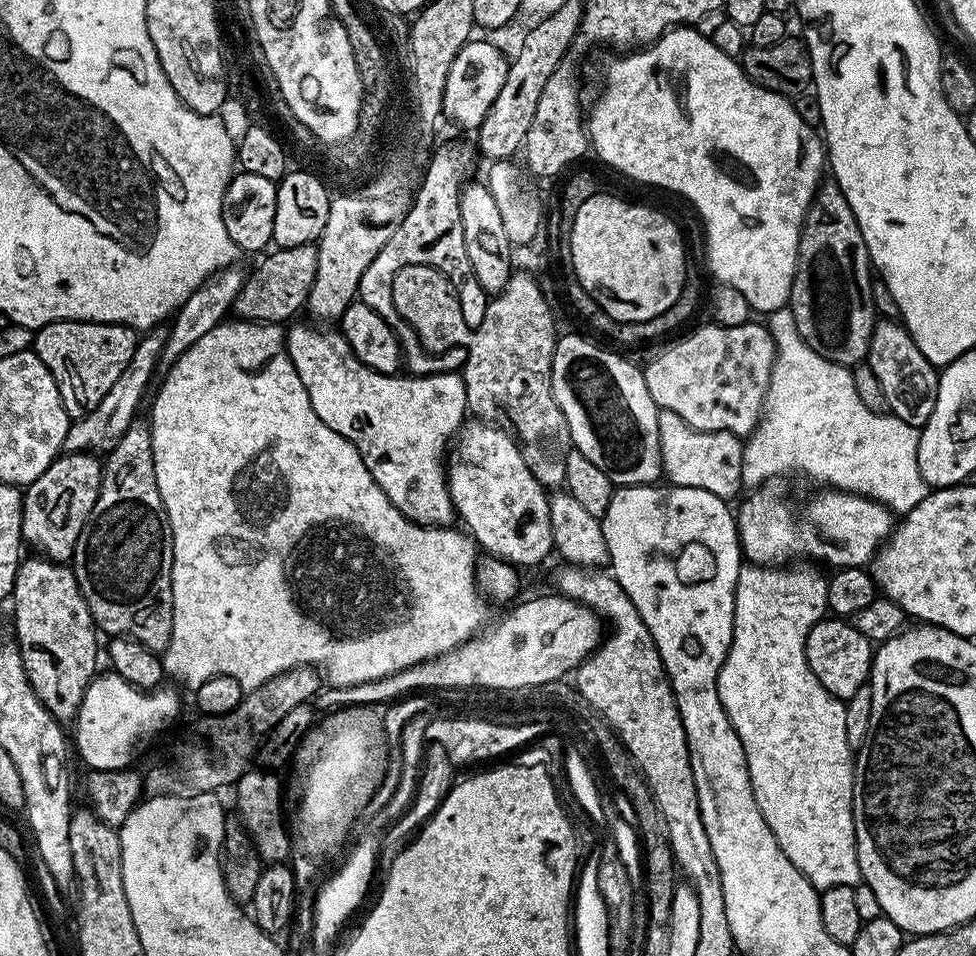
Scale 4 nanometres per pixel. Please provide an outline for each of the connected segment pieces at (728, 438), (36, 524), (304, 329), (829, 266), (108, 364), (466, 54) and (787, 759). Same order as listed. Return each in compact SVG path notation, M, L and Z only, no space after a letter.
M661 408L658 418L659 446L663 475L679 488L704 489L723 500L732 500L743 489L744 444L741 437L729 431L698 431L672 410Z
M64 452L42 474L42 478L23 489L24 505L22 506L22 530L20 535L23 543L37 548L41 557L57 562L71 561L74 546L78 542L78 534L82 534L84 523L94 510L94 502L100 497L100 483L104 477L102 460L99 455L90 452Z
M293 323L293 328L287 329L284 347L288 349L290 362L294 362L294 370L298 370L298 378L302 378L302 386L306 386L306 394L310 394L314 414L318 414L330 430L342 434L342 438L356 447L374 482L382 486L386 498L390 498L406 518L425 526L451 525L454 509L448 493L444 459L449 447L448 436L455 437L459 433L468 412L463 375L459 371L429 371L422 376L376 372L356 357L341 332L333 329L331 332L328 329L331 327L307 323Z
M825 179L816 189L804 219L804 228L800 231L796 277L792 283L790 301L794 322L798 322L798 334L802 334L804 341L814 350L818 350L822 358L830 358L830 362L845 366L860 366L867 361L870 338L878 319L872 301L873 279L874 269L868 258L862 230L856 225L854 210L850 210L850 202L846 202L846 194L842 194L835 179Z
M59 320L35 329L36 357L50 370L64 409L72 420L90 414L90 410L110 394L110 386L118 382L122 370L126 370L136 352L137 339L137 333L125 324L94 324L91 320Z
M469 39L468 43L458 50L454 62L446 74L444 86L443 115L449 116L456 124L464 128L479 129L486 118L486 110L494 106L494 98L498 98L498 90L502 90L502 82L506 82L509 61L505 59L498 49L492 44L491 39Z
M751 562L745 563L740 569L738 574L738 582L736 583L736 601L734 602L734 622L732 623L732 645L728 651L728 656L724 660L722 670L718 674L718 694L720 695L720 701L722 706L726 710L726 714L730 718L730 722L734 726L734 730L738 734L738 738L742 742L744 747L744 753L746 754L746 762L748 763L748 773L750 774L750 782L752 783L752 793L754 798L758 802L758 810L762 810L762 818L766 818L766 826L770 826L770 830L774 834L774 838L780 843L780 849L786 854L786 858L790 858L790 862L794 862L794 866L798 871L804 875L808 881L812 884L813 888L817 890L823 890L830 886L842 886L843 884L851 884L853 886L861 883L860 867L858 866L858 854L856 853L856 831L854 830L854 818L852 817L852 787L856 781L854 775L854 750L850 746L850 742L846 738L846 710L844 709L845 701L839 700L836 696L831 696L826 689L822 686L822 682L818 682L818 678L814 678L814 674L810 670L810 666L806 662L806 638L810 634L810 630L813 626L819 622L819 620L825 619L828 612L828 599L826 598L826 590L828 589L828 576L825 573L820 573L821 569L816 566L808 566L812 568L792 568L793 566L765 566L762 564L754 564Z

